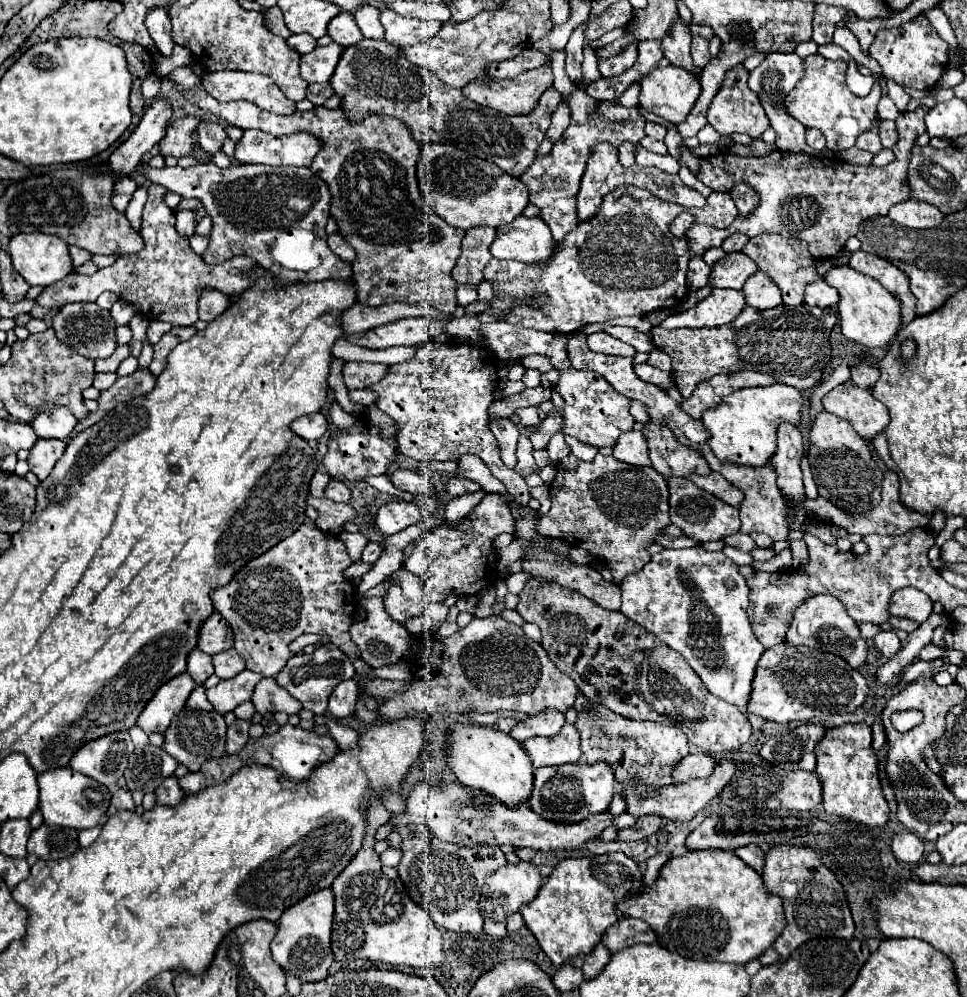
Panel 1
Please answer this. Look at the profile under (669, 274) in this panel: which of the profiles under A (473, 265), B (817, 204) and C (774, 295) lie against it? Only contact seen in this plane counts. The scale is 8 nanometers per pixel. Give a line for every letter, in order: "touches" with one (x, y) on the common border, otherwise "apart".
A: touches (483, 268)
B: touches (688, 246)
C: apart

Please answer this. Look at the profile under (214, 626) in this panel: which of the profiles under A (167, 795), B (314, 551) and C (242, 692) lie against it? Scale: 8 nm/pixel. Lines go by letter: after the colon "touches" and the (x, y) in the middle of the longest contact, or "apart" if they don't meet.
A: apart
B: touches (226, 621)
C: apart

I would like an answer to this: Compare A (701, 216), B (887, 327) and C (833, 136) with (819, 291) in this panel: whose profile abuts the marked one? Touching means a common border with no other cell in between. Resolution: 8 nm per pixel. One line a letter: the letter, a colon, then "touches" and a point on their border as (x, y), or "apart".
A: apart
B: touches (834, 289)
C: apart

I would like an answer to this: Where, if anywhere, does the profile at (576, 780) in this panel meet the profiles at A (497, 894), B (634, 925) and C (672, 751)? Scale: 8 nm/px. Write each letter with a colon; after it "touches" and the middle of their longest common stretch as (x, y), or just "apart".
A: apart
B: apart
C: touches (607, 764)

